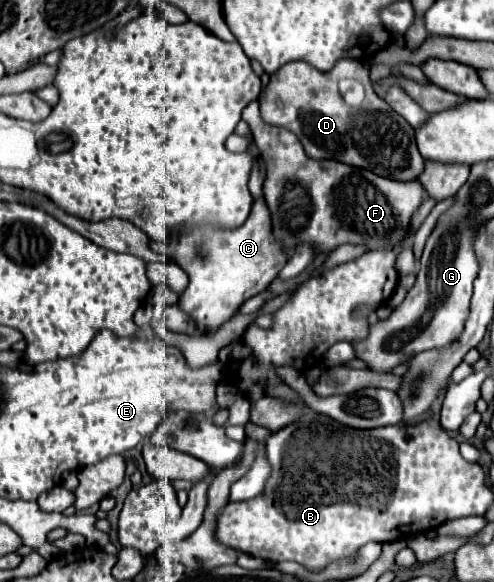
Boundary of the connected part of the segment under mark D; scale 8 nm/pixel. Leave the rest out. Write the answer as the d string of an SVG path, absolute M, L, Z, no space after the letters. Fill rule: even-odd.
M342 59L328 73L322 73L304 61L292 61L282 67L282 73L271 75L268 85L261 90L258 98L260 117L264 123L292 131L312 159L332 159L374 171L376 175L388 179L416 181L424 171L424 159L416 147L414 129L408 125L408 121L404 121L404 117L400 117L384 99L374 93L368 73L368 61L360 63L354 59ZM344 77L362 81L366 89L366 97L362 101L362 131L350 133L350 129L354 127L354 117L360 113L360 109L346 105L340 97L338 81Z

